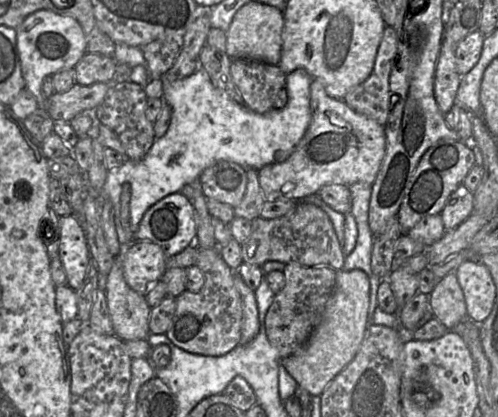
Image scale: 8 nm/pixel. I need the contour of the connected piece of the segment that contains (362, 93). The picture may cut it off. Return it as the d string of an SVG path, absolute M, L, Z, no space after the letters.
M386 25L371 74L343 98L354 111L382 126L386 125L391 109L389 79L396 53L396 31L394 27Z

